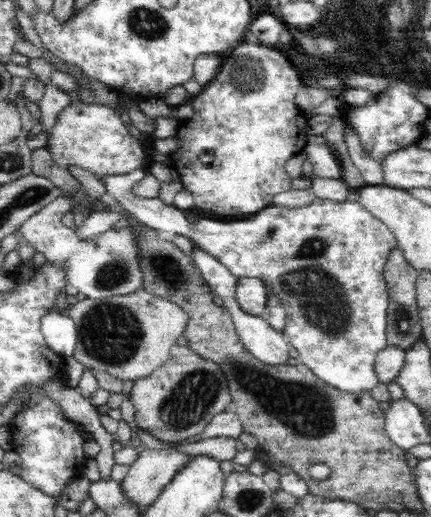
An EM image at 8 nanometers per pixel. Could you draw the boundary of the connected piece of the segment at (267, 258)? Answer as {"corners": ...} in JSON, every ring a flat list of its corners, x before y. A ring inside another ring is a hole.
{"corners":[[141,168,126,173,125,176,99,176,99,179,106,190,106,198,114,199,119,203,119,209,128,211,129,215,136,219,139,223,155,229,159,234,172,237,174,235,185,235,192,243,196,243,207,254,217,258,219,262,236,277,259,278,267,287,270,293,275,294,284,305,285,308,285,327,282,334,288,340,290,346,295,347,299,352,300,363,307,366,319,379,325,383,332,385,334,388,344,391,344,393,369,393,374,387,379,385,380,381,375,373,376,355,387,346,387,308,389,305,389,288,387,287,384,268,389,258,389,253,397,247,397,240,391,234,389,228,379,221,370,211,367,211,359,202,344,200,343,202,333,202,330,200,316,198,313,202,305,207,288,208,283,206,269,205,261,211,249,216,245,221,235,221,235,223,221,223,218,219,201,219,197,224,192,224,187,220,183,210,177,209,174,205,167,206,158,198,148,199,141,198,133,193,133,187,143,179,146,173,141,173]]}

